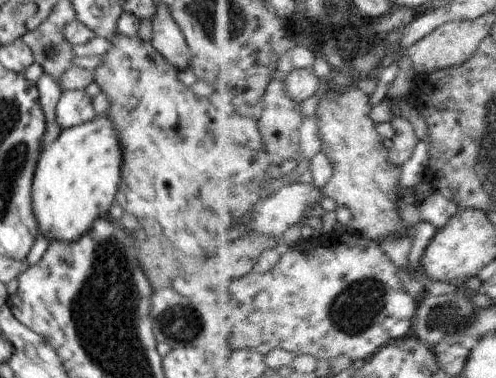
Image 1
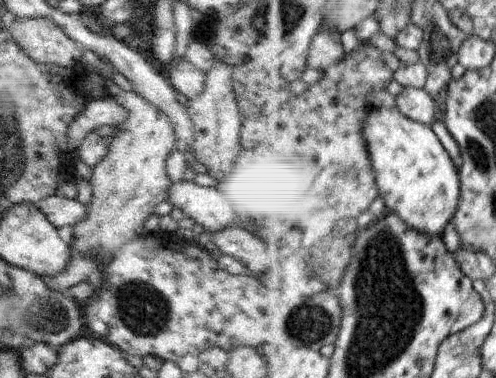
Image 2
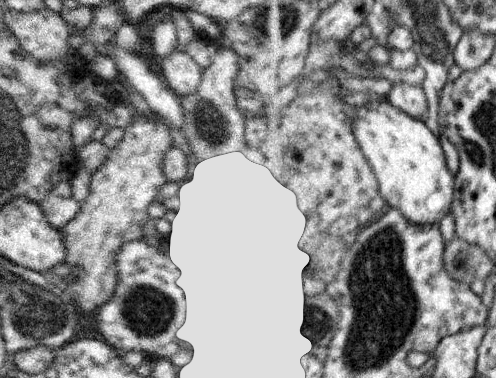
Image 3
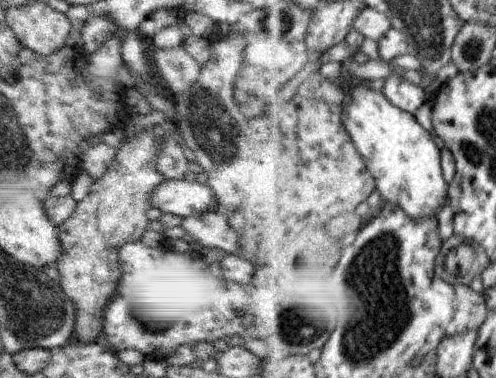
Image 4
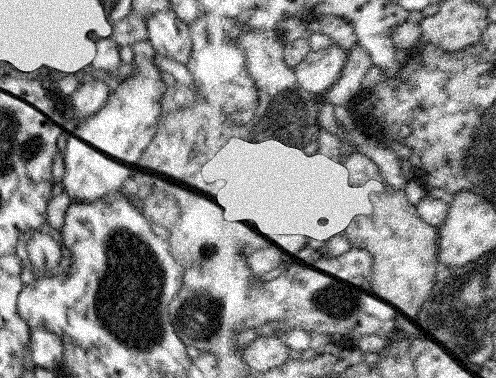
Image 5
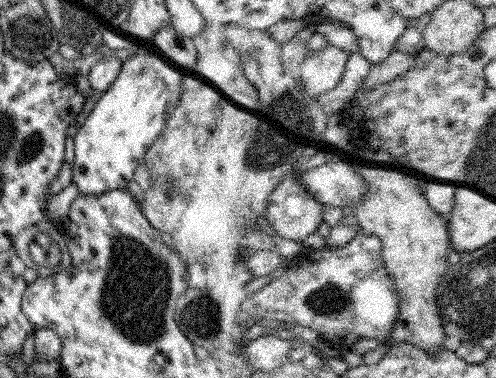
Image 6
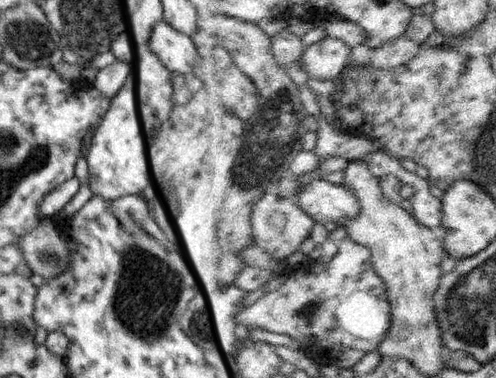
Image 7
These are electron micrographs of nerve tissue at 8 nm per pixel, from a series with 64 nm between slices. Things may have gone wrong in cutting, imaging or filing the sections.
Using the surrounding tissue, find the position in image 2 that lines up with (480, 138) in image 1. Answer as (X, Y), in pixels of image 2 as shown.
(15, 138)

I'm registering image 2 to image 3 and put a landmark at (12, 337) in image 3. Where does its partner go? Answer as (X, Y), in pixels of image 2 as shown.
(12, 337)

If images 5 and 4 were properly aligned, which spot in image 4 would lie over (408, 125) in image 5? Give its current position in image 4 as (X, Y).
(84, 120)

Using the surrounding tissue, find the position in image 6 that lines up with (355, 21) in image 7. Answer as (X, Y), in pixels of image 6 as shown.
(357, 28)

